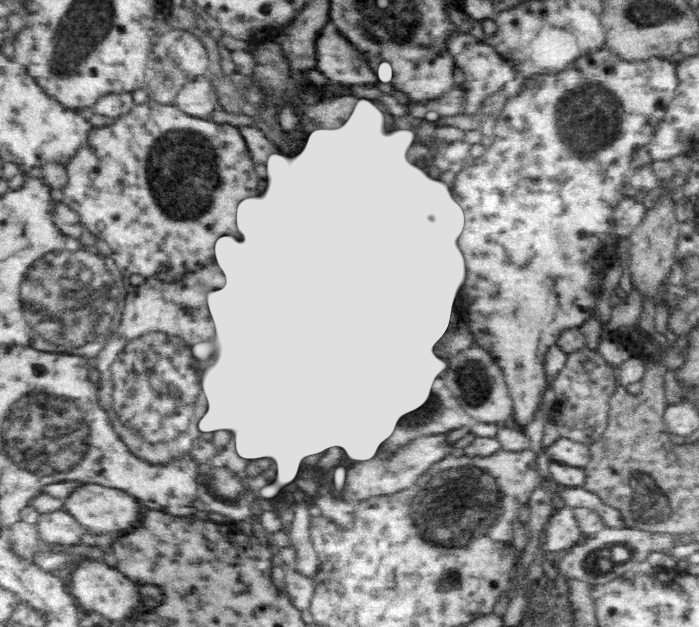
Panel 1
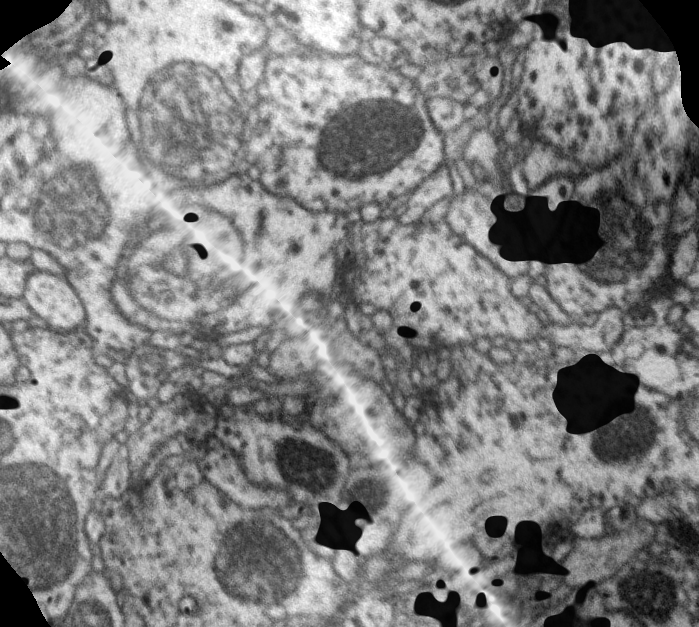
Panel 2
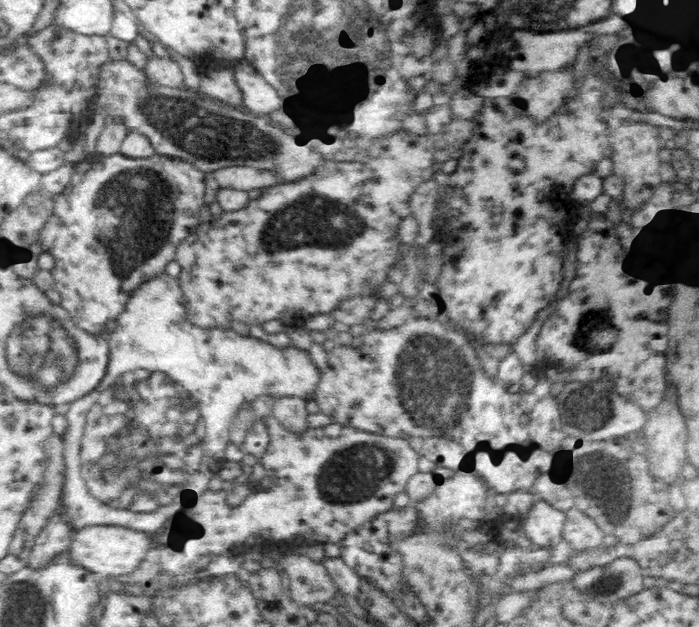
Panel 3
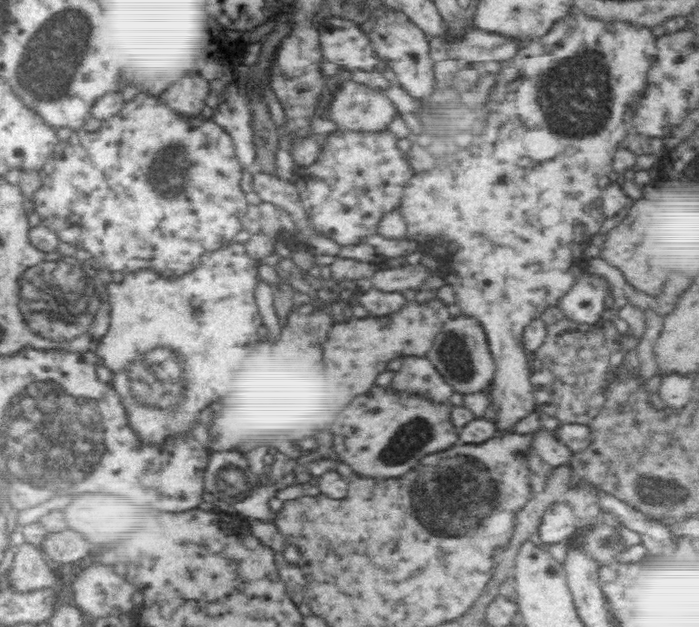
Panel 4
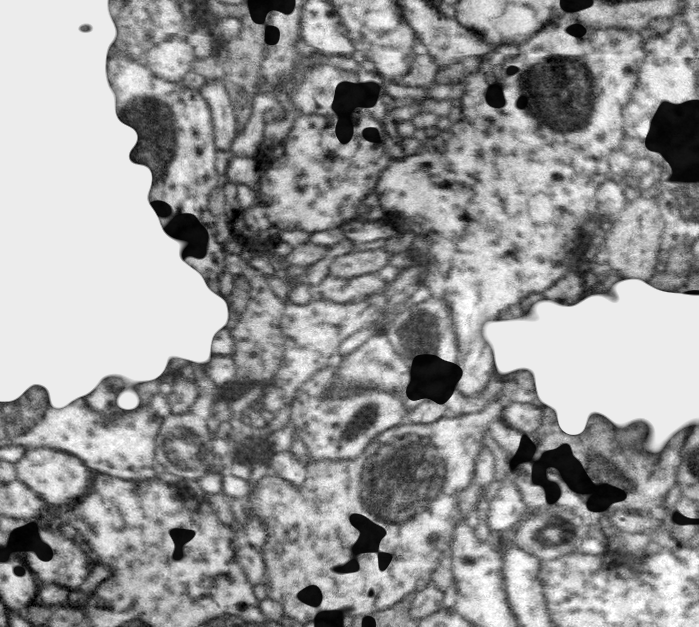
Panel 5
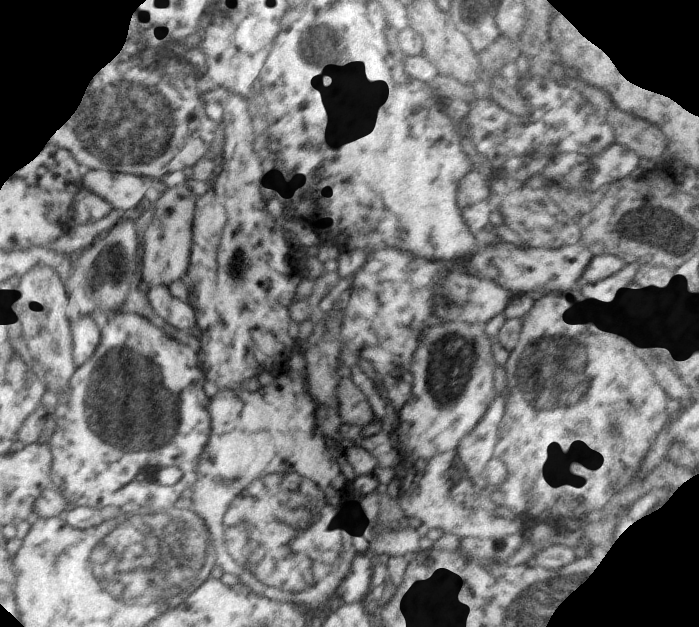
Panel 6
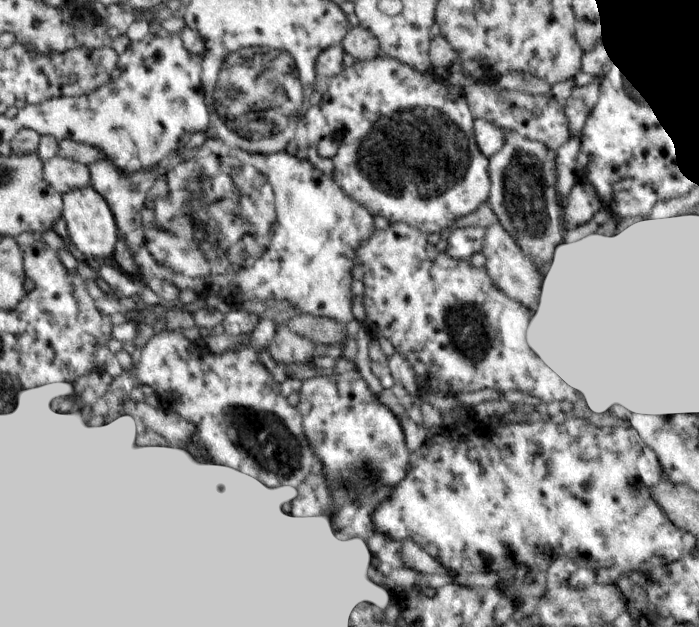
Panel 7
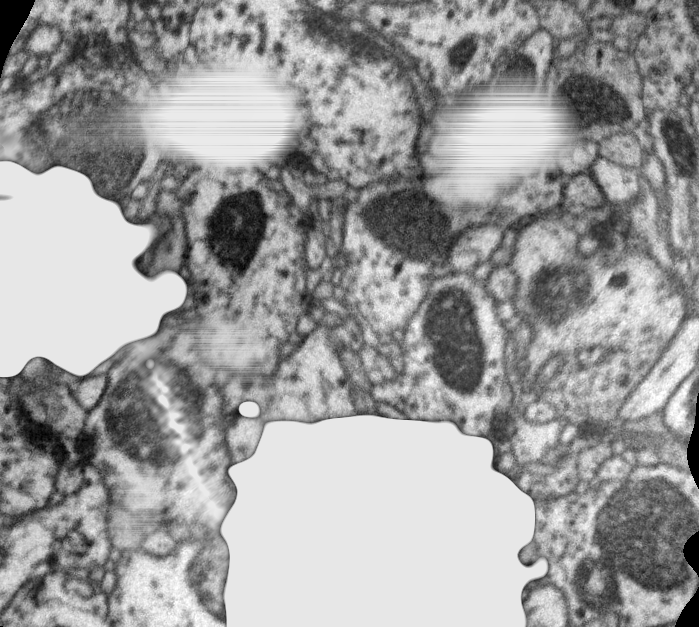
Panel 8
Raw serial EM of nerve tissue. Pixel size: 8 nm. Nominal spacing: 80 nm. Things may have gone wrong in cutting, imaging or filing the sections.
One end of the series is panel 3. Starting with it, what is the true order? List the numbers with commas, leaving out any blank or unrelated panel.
3, 8, 7, 6, 2, 1, 5, 4

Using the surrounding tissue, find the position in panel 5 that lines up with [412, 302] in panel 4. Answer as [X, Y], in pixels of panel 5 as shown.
[379, 283]

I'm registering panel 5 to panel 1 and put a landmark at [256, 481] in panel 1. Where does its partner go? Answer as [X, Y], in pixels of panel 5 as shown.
[216, 441]

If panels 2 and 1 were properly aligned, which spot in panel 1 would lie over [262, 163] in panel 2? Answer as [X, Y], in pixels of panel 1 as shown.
[139, 266]

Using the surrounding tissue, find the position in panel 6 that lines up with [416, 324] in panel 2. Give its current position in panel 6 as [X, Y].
[282, 277]

